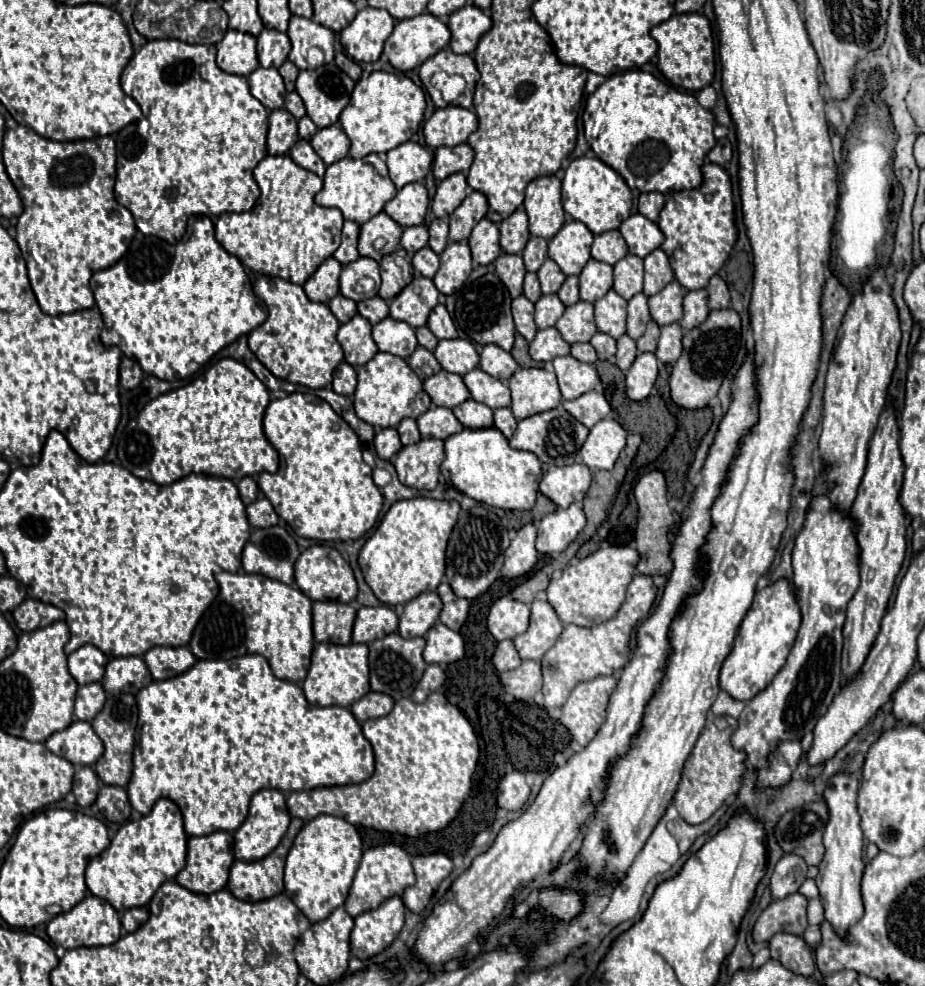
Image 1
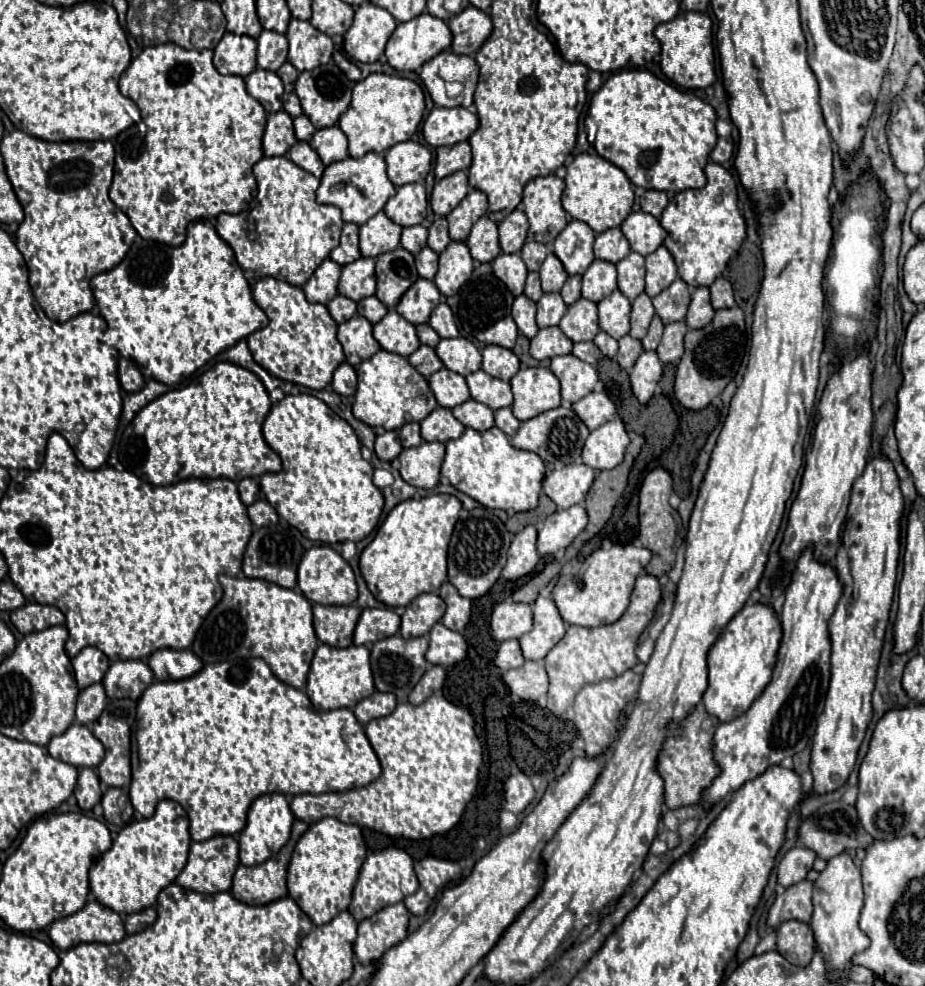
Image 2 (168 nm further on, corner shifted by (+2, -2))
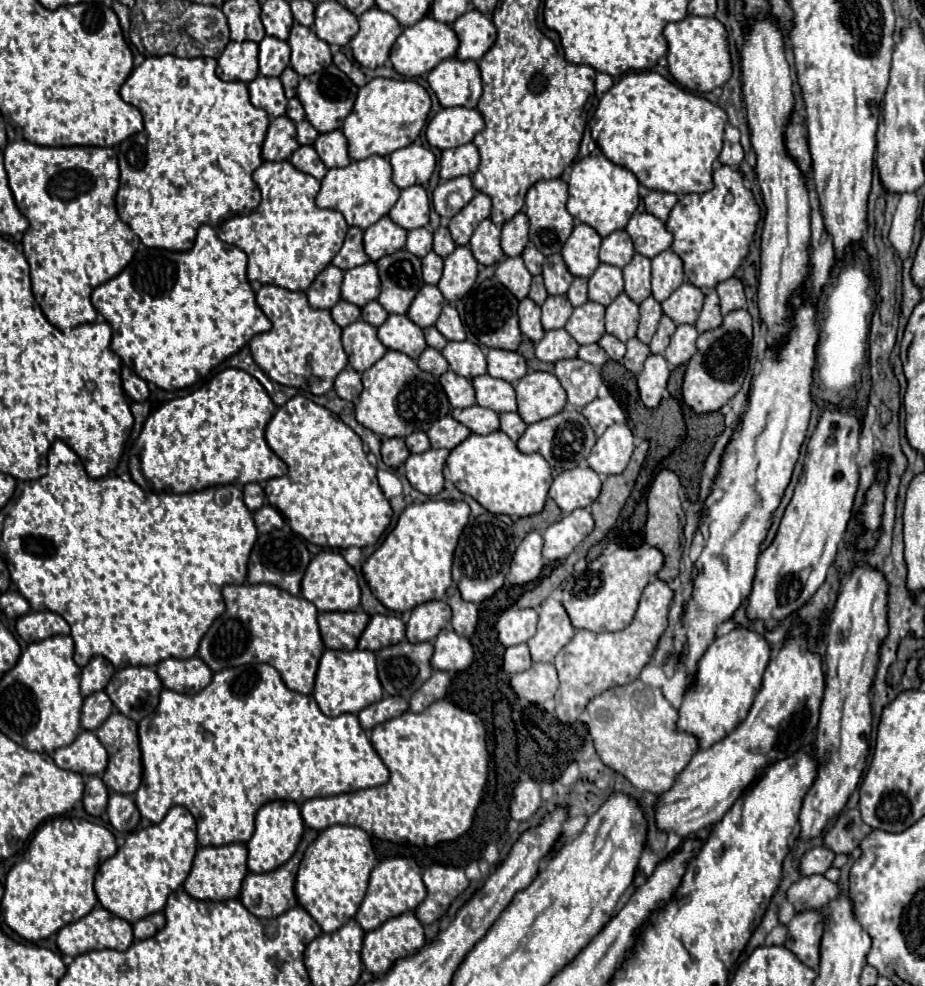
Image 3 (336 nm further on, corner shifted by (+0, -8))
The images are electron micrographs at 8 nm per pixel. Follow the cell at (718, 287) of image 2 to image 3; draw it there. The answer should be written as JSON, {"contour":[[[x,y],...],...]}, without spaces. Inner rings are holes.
{"contour":[[[730,277],[726,281],[722,281],[718,287],[718,297],[720,297],[720,307],[722,307],[722,315],[734,311],[734,309],[742,309],[746,305],[746,295],[744,295],[744,283],[738,277]]]}

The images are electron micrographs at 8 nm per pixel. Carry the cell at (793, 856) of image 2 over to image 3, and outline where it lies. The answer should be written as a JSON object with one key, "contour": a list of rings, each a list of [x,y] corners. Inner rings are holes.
{"contour":[[[824,845],[820,847],[814,847],[810,849],[804,857],[802,857],[802,863],[800,863],[800,871],[802,875],[814,875],[814,873],[826,873],[830,867],[832,867],[832,861],[834,861],[834,851],[826,849]]]}

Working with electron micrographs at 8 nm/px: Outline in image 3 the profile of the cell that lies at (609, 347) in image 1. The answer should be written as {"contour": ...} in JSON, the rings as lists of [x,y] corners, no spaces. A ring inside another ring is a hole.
{"contour":[[[604,335],[600,341],[598,341],[598,345],[608,353],[608,357],[610,359],[614,359],[614,361],[622,361],[622,357],[624,357],[624,353],[626,353],[626,345],[622,343],[622,341],[618,341],[614,335]]]}

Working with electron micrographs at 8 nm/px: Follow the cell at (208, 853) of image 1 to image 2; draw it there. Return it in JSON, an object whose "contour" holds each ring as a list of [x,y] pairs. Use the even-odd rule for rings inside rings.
{"contour":[[[230,835],[226,837],[212,837],[208,841],[192,841],[190,853],[188,853],[188,863],[178,875],[176,883],[184,889],[196,891],[196,893],[220,893],[220,891],[230,891],[232,887],[232,875],[236,867],[240,865],[238,861],[238,841]]]}

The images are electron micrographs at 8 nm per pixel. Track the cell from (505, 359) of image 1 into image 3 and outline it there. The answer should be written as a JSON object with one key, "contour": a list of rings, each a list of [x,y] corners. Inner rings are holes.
{"contour":[[[490,349],[488,351],[488,375],[514,383],[526,375],[526,359],[516,351]]]}

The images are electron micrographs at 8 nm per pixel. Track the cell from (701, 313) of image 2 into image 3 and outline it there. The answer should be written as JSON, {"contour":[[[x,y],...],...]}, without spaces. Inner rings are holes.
{"contour":[[[710,291],[704,299],[704,307],[702,307],[700,317],[698,317],[694,327],[698,329],[698,333],[704,333],[710,329],[716,329],[720,323],[722,323],[722,313],[720,313],[718,295],[716,295],[716,291]]]}

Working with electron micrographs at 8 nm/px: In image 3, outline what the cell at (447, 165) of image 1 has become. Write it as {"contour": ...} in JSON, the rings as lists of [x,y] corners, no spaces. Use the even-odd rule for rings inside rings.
{"contour":[[[466,143],[454,149],[442,151],[440,159],[440,179],[448,181],[460,175],[474,175],[478,169],[480,157],[474,143]]]}

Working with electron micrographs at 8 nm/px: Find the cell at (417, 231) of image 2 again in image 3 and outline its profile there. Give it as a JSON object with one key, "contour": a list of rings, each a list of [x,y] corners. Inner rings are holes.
{"contour":[[[426,227],[408,231],[406,249],[408,249],[410,253],[414,253],[416,257],[424,257],[426,253],[430,253],[430,251],[432,251],[432,231],[428,231]]]}

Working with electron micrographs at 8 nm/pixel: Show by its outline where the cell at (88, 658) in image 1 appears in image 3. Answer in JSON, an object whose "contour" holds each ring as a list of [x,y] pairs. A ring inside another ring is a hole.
{"contour":[[[94,657],[84,669],[82,669],[82,681],[80,681],[80,691],[84,697],[96,693],[96,691],[102,691],[110,677],[114,673],[114,667],[108,659],[104,657]]]}

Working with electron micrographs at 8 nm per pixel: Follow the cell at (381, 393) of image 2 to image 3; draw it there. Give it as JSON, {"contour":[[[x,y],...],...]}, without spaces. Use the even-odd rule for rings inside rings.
{"contour":[[[386,351],[370,369],[362,373],[364,391],[356,405],[356,419],[366,429],[384,437],[408,437],[416,431],[428,431],[440,419],[440,393],[442,393],[442,417],[452,411],[448,397],[432,373],[422,371],[414,359],[400,351]]]}

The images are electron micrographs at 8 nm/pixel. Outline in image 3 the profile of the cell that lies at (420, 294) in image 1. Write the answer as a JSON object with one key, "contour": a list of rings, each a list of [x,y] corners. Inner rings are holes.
{"contour":[[[424,285],[418,291],[418,295],[414,297],[414,301],[408,309],[408,317],[424,329],[424,327],[430,327],[436,323],[442,307],[444,307],[444,297],[442,297],[440,289],[436,285]]]}

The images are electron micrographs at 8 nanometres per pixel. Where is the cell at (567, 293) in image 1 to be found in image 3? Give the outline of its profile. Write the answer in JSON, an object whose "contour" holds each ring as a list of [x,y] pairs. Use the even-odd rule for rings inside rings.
{"contour":[[[574,277],[566,295],[574,307],[584,305],[588,301],[588,279],[586,277]]]}

